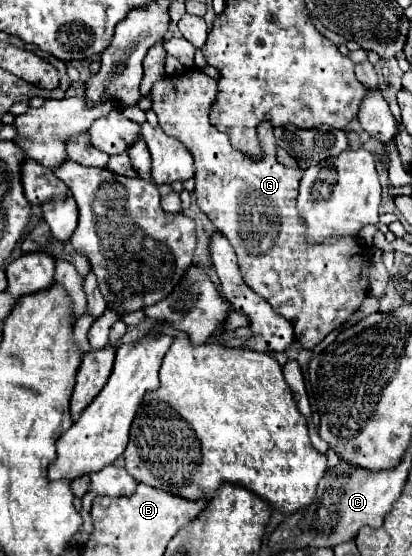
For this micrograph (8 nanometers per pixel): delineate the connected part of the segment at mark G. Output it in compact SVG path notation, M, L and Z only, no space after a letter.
M190 68L190 72L184 72L180 76L166 76L158 80L152 86L150 98L152 98L152 110L158 116L160 128L180 138L184 142L196 164L196 200L202 212L212 220L218 232L222 232L230 244L234 246L238 254L238 264L244 282L260 294L280 316L284 316L288 322L292 322L298 342L304 348L314 348L318 342L322 342L332 330L336 330L344 320L348 320L362 304L362 300L368 294L368 250L362 248L354 238L334 238L334 242L324 242L318 246L308 246L306 238L302 238L302 220L296 214L296 196L298 196L298 184L302 170L286 168L276 160L276 138L274 128L270 122L258 124L258 140L262 148L262 158L254 160L248 154L232 148L228 134L216 130L208 122L210 106L214 104L214 98L218 94L216 80L206 76L198 68Z

